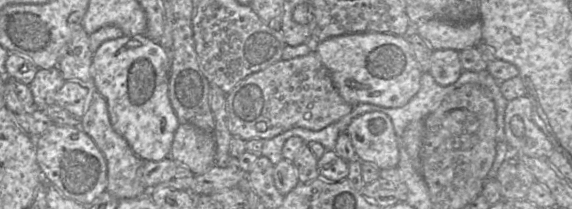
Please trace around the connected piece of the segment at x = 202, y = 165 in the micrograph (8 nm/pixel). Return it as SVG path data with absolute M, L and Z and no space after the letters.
M190 122L177 128L169 157L200 175L216 163L216 148L212 133L207 133Z

